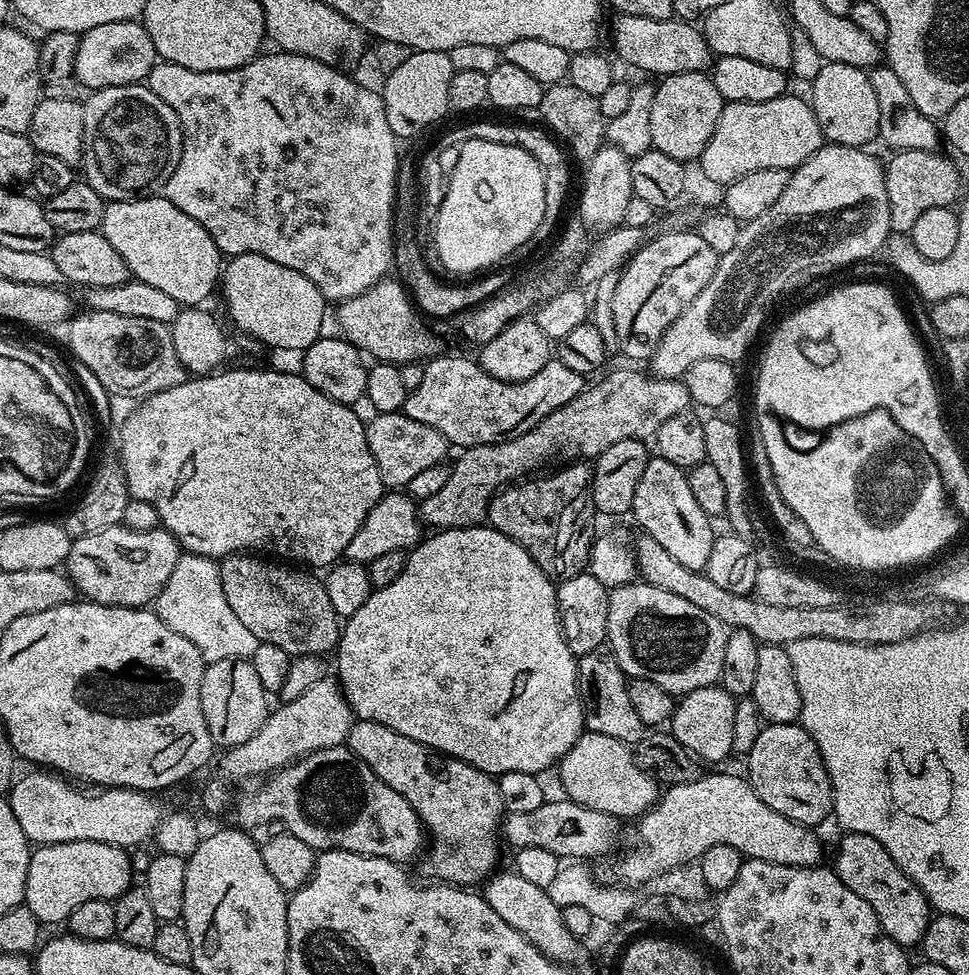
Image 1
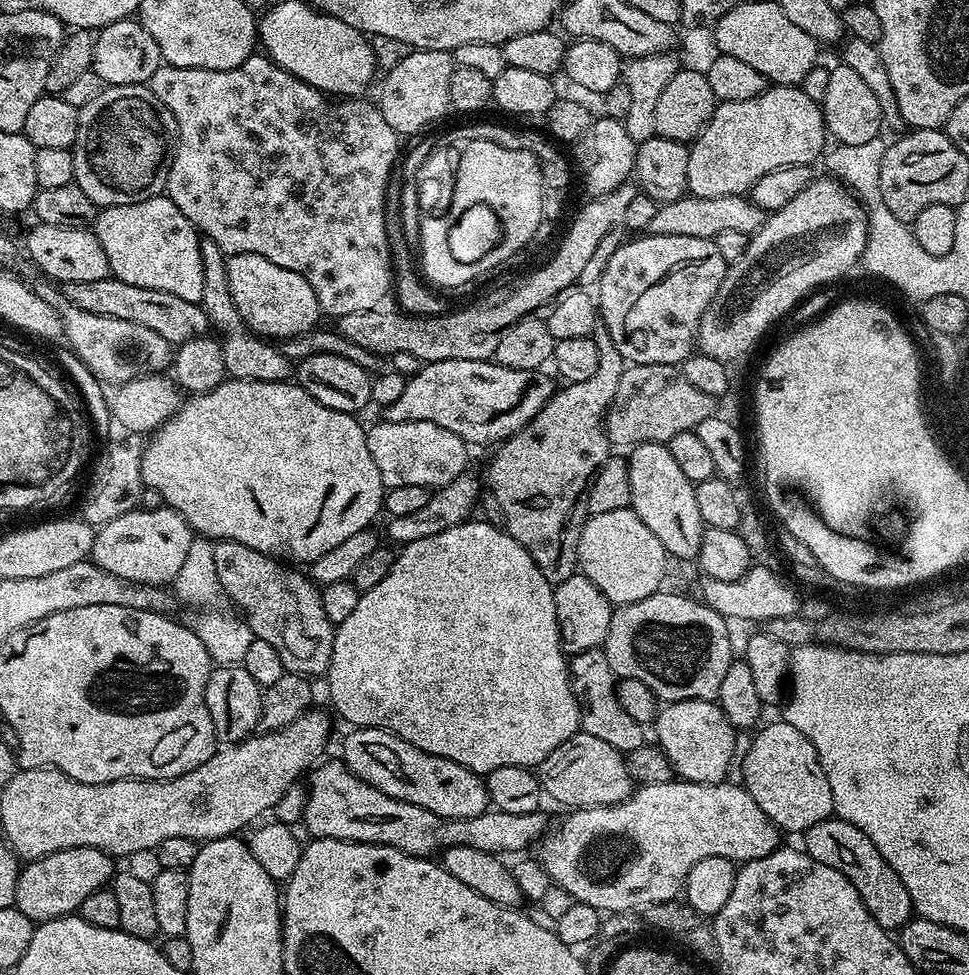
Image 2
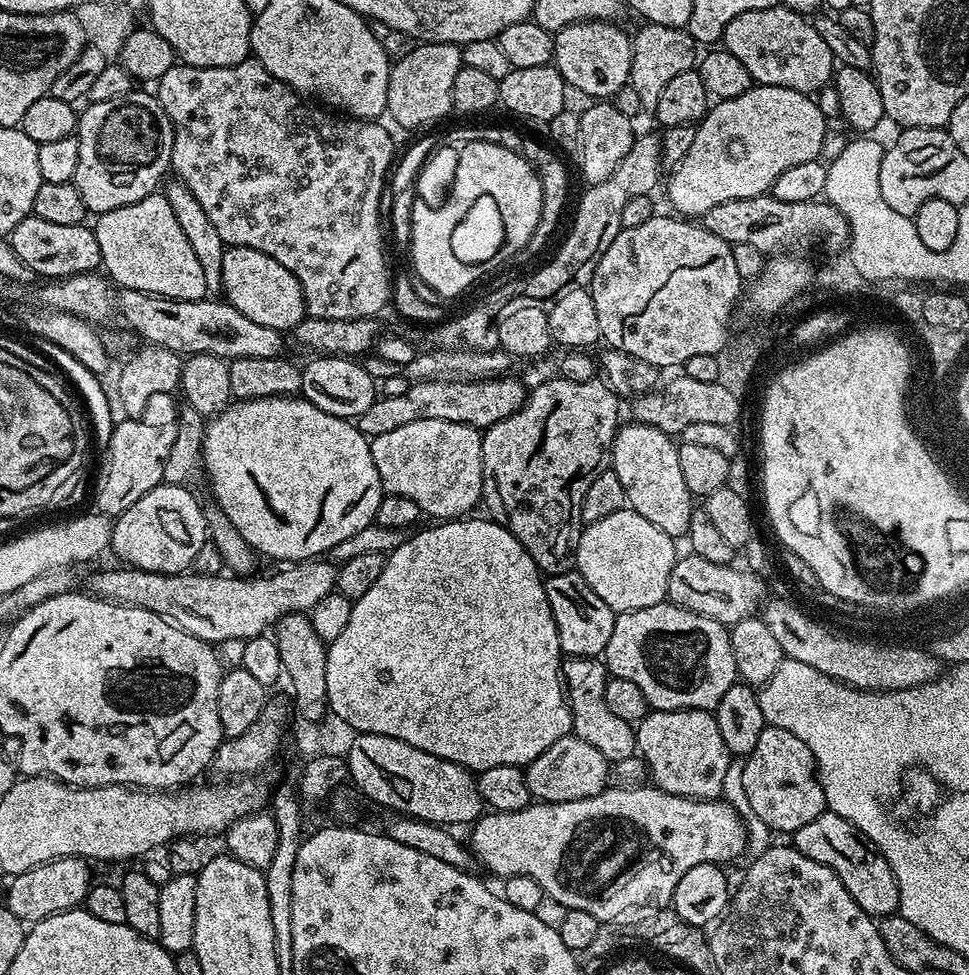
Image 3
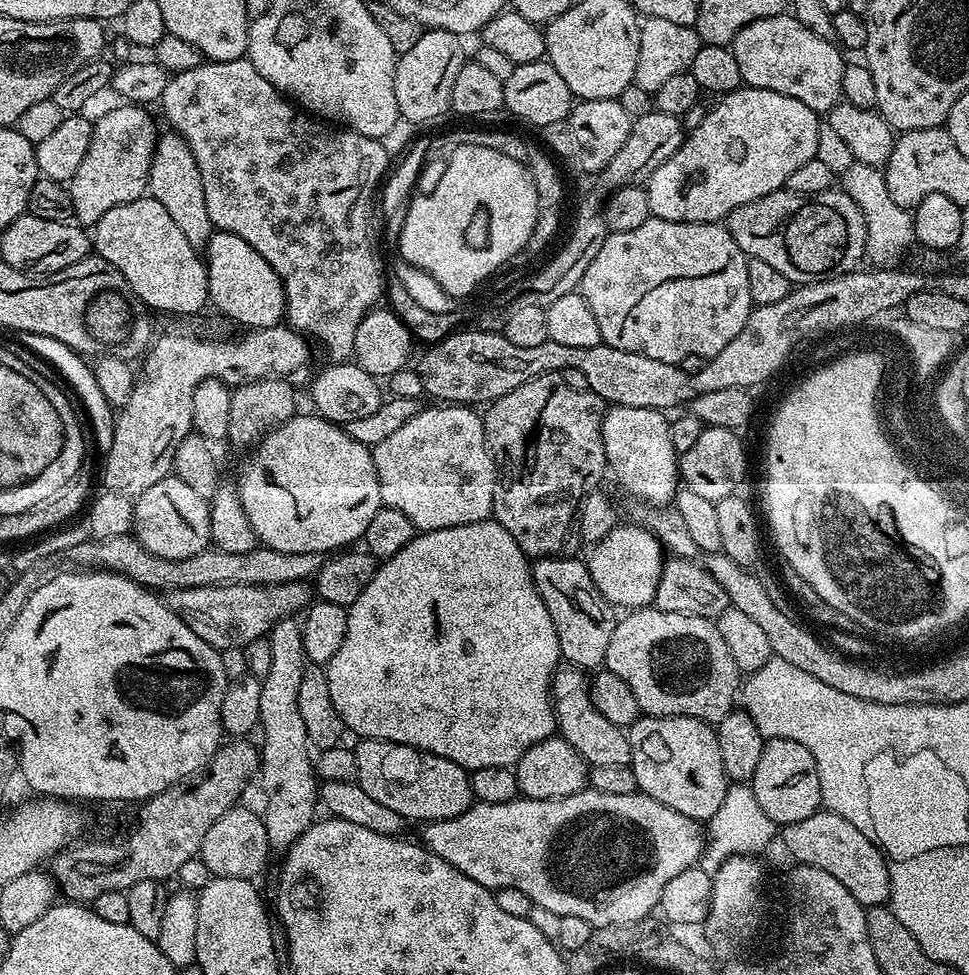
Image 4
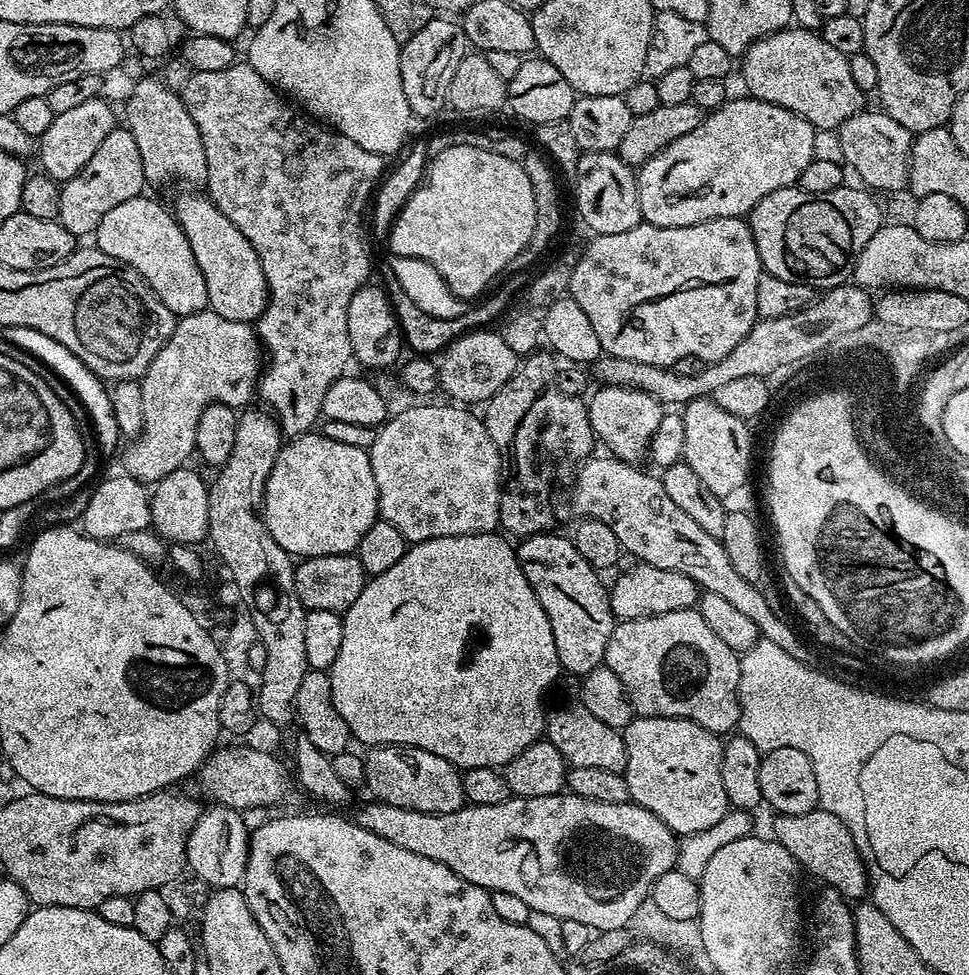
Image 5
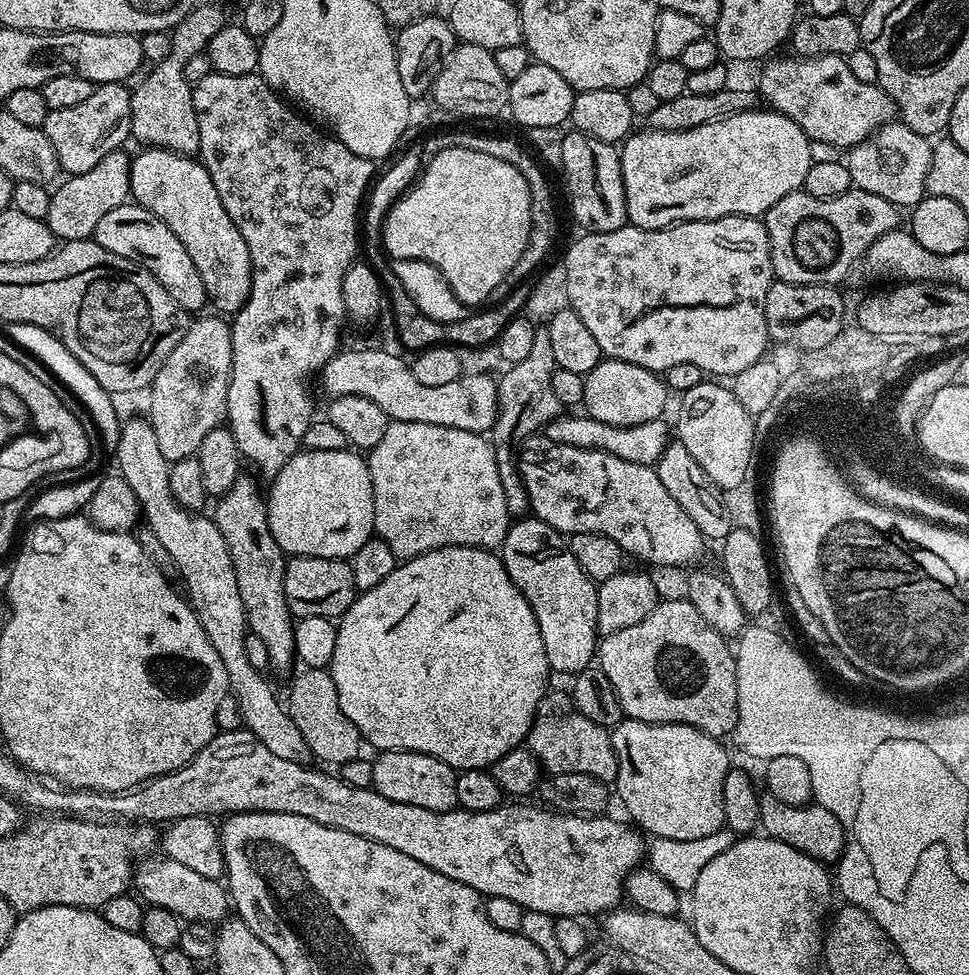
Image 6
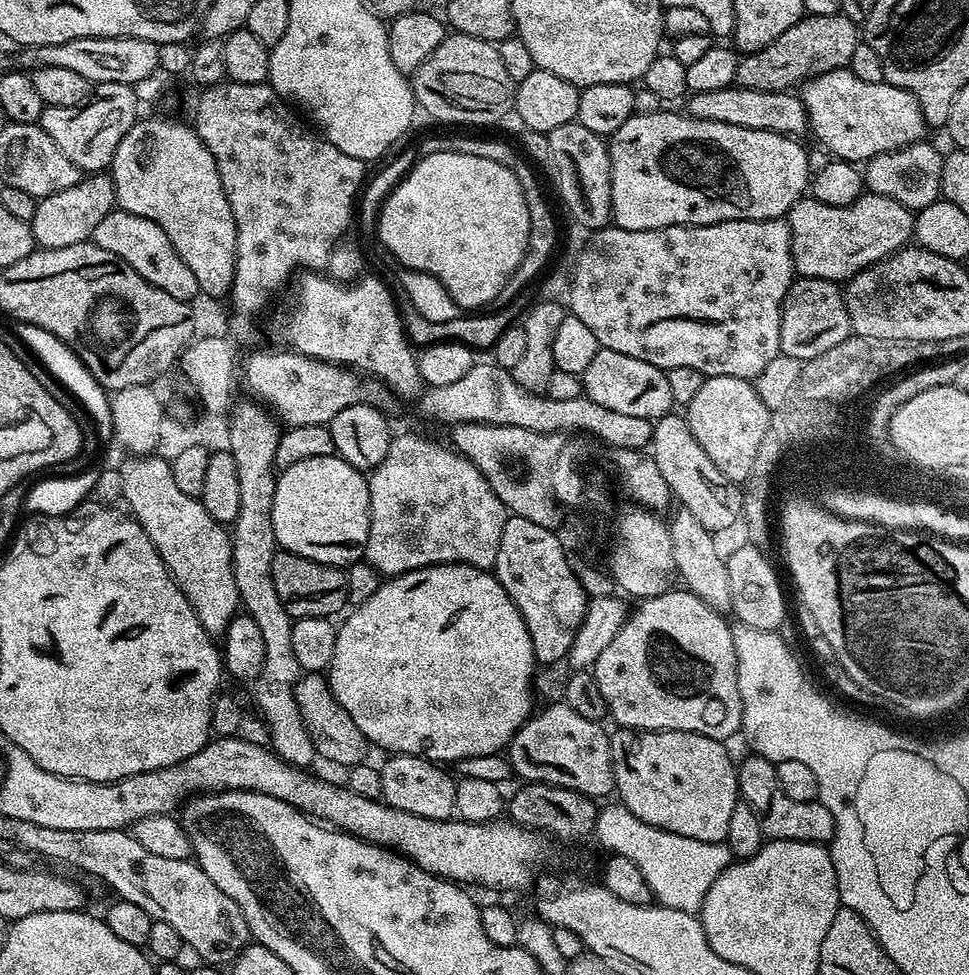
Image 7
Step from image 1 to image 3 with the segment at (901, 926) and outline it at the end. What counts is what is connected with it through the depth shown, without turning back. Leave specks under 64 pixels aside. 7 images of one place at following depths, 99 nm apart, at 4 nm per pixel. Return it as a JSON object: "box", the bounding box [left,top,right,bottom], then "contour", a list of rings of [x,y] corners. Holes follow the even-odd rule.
{"box":[791,810,900,918],"contour":[[[825,810],[814,818],[814,822],[806,822],[798,831],[791,833],[791,847],[797,848],[806,858],[814,858],[814,862],[822,862],[822,866],[830,866],[834,874],[850,890],[850,898],[866,910],[866,914],[873,918],[883,918],[893,915],[899,909],[900,895],[898,894],[898,882],[894,878],[894,870],[881,856],[871,842],[863,836],[846,818]]]}

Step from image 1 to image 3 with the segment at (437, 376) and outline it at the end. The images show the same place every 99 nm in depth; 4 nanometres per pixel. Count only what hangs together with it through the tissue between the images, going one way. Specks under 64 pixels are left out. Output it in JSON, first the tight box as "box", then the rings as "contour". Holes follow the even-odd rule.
{"box":[354,374,526,438],"contour":[[[501,374],[495,378],[417,380],[409,383],[406,394],[381,395],[366,414],[355,417],[354,423],[358,431],[369,438],[398,430],[398,426],[406,426],[406,422],[418,422],[422,418],[442,418],[446,422],[460,422],[483,430],[502,418],[510,418],[510,414],[524,405],[525,399],[526,387],[512,374]]]}

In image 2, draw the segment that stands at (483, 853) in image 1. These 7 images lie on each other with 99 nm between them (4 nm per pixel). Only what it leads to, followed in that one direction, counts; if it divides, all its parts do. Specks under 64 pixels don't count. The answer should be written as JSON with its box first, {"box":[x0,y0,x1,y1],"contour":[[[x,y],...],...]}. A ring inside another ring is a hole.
{"box":[342,728,489,818],"contour":[[[352,728],[344,740],[342,759],[355,776],[362,778],[370,786],[422,806],[435,816],[470,818],[489,811],[488,785],[477,773],[450,758],[426,754],[410,742],[381,728]]]}

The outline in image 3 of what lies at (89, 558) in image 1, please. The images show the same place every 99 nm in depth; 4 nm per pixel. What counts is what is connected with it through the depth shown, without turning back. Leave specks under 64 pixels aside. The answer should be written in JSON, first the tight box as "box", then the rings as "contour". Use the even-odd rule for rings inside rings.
{"box":[111,482,209,576],"contour":[[[161,482],[158,486],[154,486],[154,490],[142,494],[142,498],[138,498],[138,502],[130,506],[130,510],[115,517],[112,526],[111,555],[116,555],[120,559],[117,561],[123,562],[129,568],[161,572],[167,576],[187,573],[195,565],[198,550],[202,550],[202,546],[209,543],[208,528],[206,518],[203,517],[201,501],[196,501],[187,490],[189,489],[183,483],[165,484]]]}

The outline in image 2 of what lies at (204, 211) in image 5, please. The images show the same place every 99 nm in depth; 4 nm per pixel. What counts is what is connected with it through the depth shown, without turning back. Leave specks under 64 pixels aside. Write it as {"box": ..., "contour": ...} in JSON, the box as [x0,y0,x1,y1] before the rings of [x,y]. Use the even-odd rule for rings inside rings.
{"box":[226,254,322,342],"contour":[[[234,254],[228,257],[226,278],[230,278],[230,295],[234,297],[234,306],[242,314],[245,324],[256,335],[273,342],[283,342],[298,334],[306,334],[321,323],[322,313],[318,298],[302,274],[286,270],[262,258],[262,254]]]}

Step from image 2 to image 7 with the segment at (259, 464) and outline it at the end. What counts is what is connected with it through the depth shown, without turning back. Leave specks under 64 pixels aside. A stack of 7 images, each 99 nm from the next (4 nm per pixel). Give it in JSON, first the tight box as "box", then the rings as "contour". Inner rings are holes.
{"box":[274,457,370,566],"contour":[[[342,457],[305,458],[277,475],[274,490],[274,534],[277,545],[285,552],[293,552],[314,562],[347,566],[364,556],[370,534],[370,490],[368,476],[361,469],[350,466]]]}

